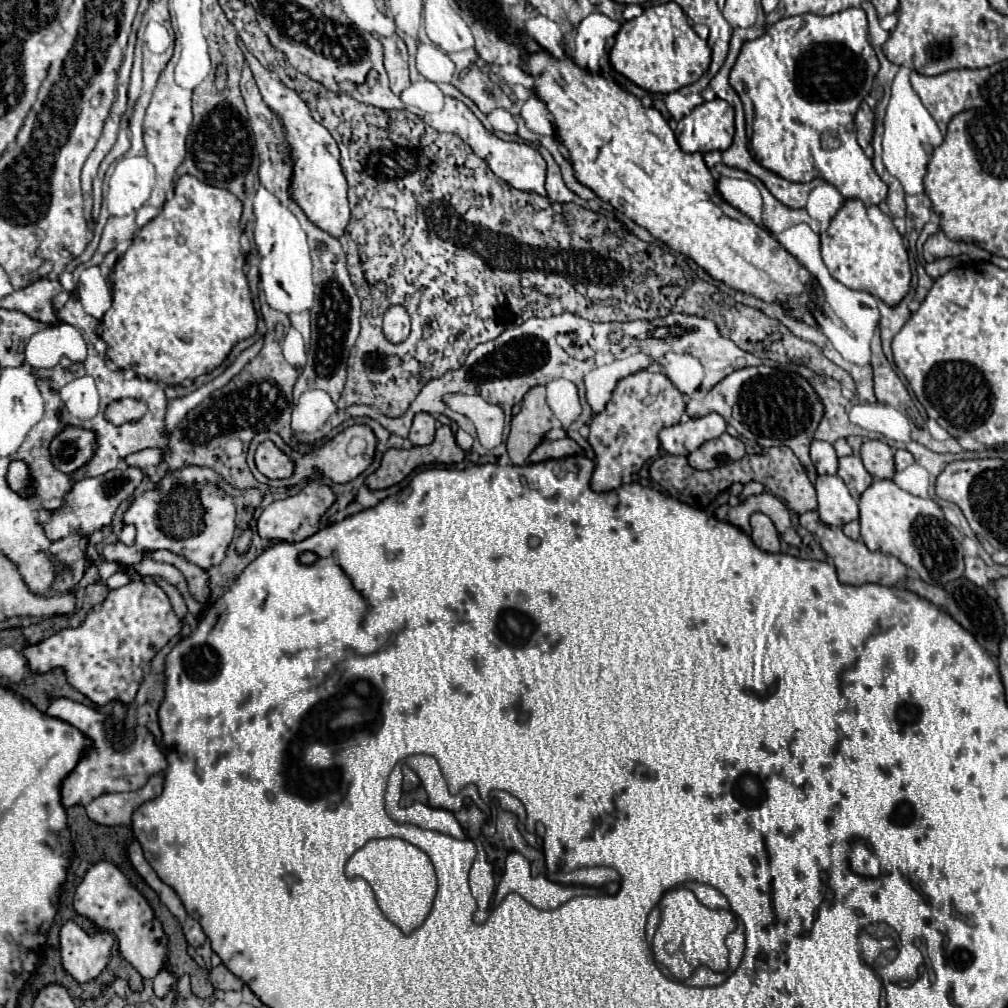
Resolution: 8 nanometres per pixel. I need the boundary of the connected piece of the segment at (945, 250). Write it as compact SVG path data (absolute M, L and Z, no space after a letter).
M942 230L932 234L926 244L924 244L924 260L934 262L938 258L948 258L948 256L958 256L958 246L944 236Z

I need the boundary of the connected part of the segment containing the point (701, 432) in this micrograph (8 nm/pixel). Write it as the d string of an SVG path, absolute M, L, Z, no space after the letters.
M712 412L702 418L690 418L688 422L662 428L660 444L668 454L688 456L690 452L700 448L704 442L722 436L726 428L728 428L726 420L722 420L722 416Z

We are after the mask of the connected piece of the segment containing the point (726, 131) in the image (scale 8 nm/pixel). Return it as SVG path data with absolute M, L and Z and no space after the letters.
M716 98L696 106L678 122L678 144L684 152L712 152L726 150L734 138L734 108Z

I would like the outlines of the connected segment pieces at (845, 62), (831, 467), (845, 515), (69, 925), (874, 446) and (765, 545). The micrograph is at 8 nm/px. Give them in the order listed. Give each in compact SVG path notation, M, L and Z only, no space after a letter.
M848 8L832 16L800 14L782 18L760 38L746 42L730 72L730 86L744 104L746 130L758 162L790 182L824 178L834 184L844 198L858 198L866 206L886 202L888 186L880 180L872 160L860 148L854 128L854 108L858 110L870 92L878 68L880 64L868 42L868 22L862 8Z
M814 440L810 446L810 458L818 470L818 474L836 474L838 472L838 458L832 444Z
M818 476L814 486L818 492L818 514L824 524L844 526L858 520L858 502L850 496L840 476Z
M66 922L60 930L60 954L64 970L78 982L92 982L110 962L114 938L110 932L84 932L76 922Z
M866 440L862 450L860 450L862 462L866 466L866 470L880 478L880 480L892 480L896 474L894 468L894 448L890 448L888 444L880 442L880 440Z
M752 514L750 516L750 526L752 526L752 540L762 548L764 552L780 552L780 536L778 530L774 528L772 520L766 514Z

